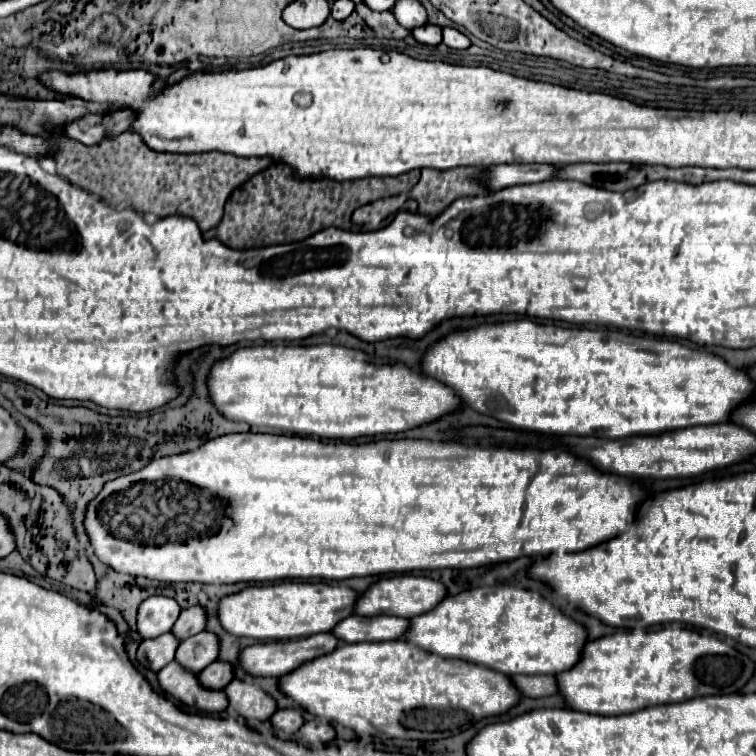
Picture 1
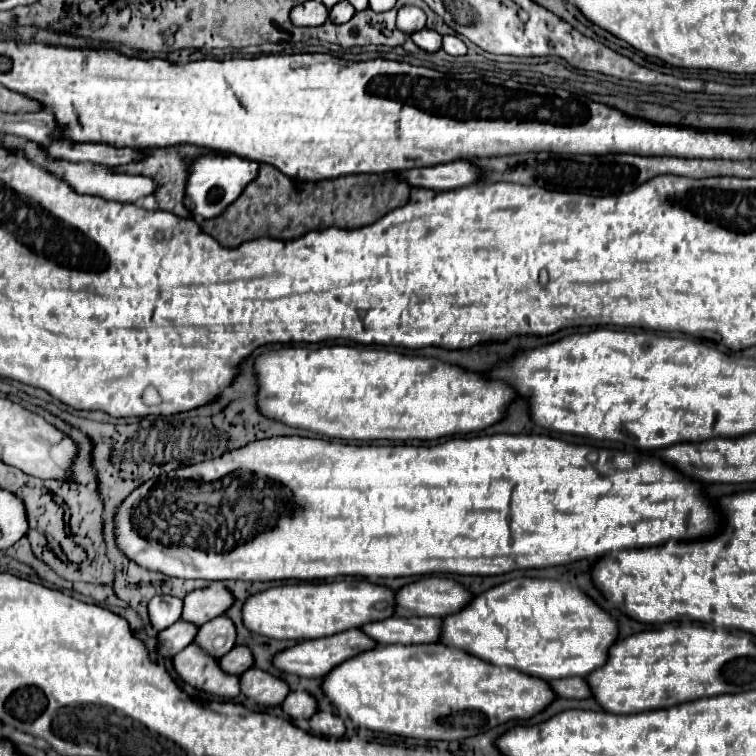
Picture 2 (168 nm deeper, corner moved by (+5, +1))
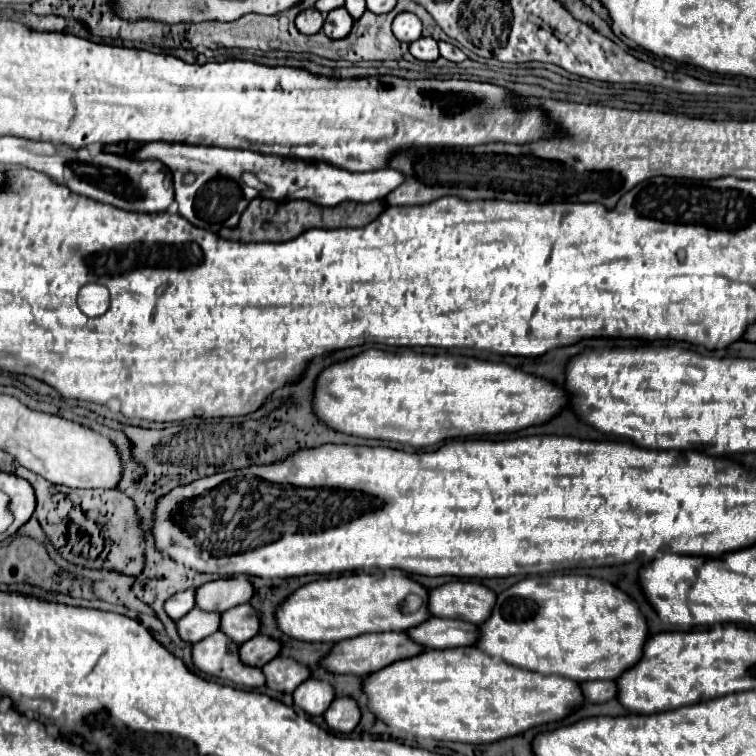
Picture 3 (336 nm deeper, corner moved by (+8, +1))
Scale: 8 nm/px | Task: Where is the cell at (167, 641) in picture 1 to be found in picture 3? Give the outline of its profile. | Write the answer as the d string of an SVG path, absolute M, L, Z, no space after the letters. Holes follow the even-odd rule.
M192 609L188 615L184 615L180 621L176 621L180 639L190 645L216 633L218 625L220 625L220 613L208 613L208 611L200 611L200 609Z

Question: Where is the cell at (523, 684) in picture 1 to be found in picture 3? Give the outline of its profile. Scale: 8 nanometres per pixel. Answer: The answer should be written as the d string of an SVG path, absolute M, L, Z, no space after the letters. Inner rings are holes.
M584 681L580 683L582 695L590 703L604 703L616 697L614 681Z

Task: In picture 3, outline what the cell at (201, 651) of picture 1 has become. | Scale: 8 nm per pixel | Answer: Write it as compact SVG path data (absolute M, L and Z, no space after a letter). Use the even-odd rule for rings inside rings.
M248 603L232 607L224 611L220 617L220 631L224 631L224 635L228 635L238 645L252 639L258 633L258 627L260 627L258 613Z

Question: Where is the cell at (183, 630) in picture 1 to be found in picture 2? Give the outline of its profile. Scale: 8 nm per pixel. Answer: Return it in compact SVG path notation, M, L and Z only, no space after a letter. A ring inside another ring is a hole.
M213 581L205 589L191 591L185 599L183 617L187 621L195 621L199 627L219 615L225 615L227 609L235 603L235 595L229 591L225 581Z

